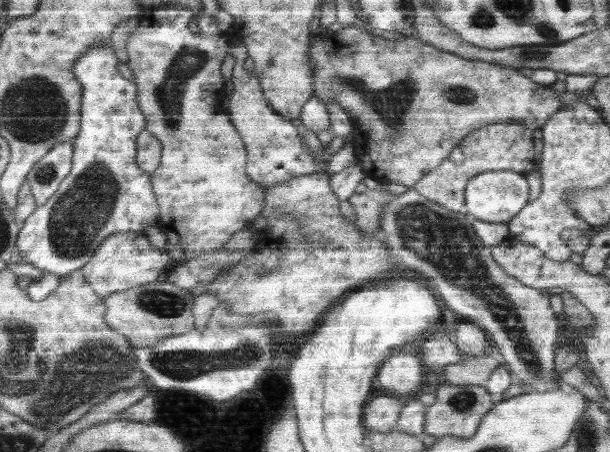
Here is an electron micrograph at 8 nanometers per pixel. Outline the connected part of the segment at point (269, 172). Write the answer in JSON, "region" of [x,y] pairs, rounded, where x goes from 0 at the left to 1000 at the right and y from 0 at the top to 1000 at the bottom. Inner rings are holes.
{"region":[[[380,95],[374,124],[384,128],[385,142],[379,170],[384,197],[374,215],[372,237],[380,274],[405,327],[403,378],[411,396],[439,418],[487,389],[521,383],[521,358],[515,354],[515,343],[508,341],[508,330],[502,327],[502,316],[489,305],[487,279],[475,265],[466,265],[462,252],[446,239],[444,228],[433,215],[423,168],[416,157],[410,162],[400,153],[400,133],[407,126],[403,100]]]}

